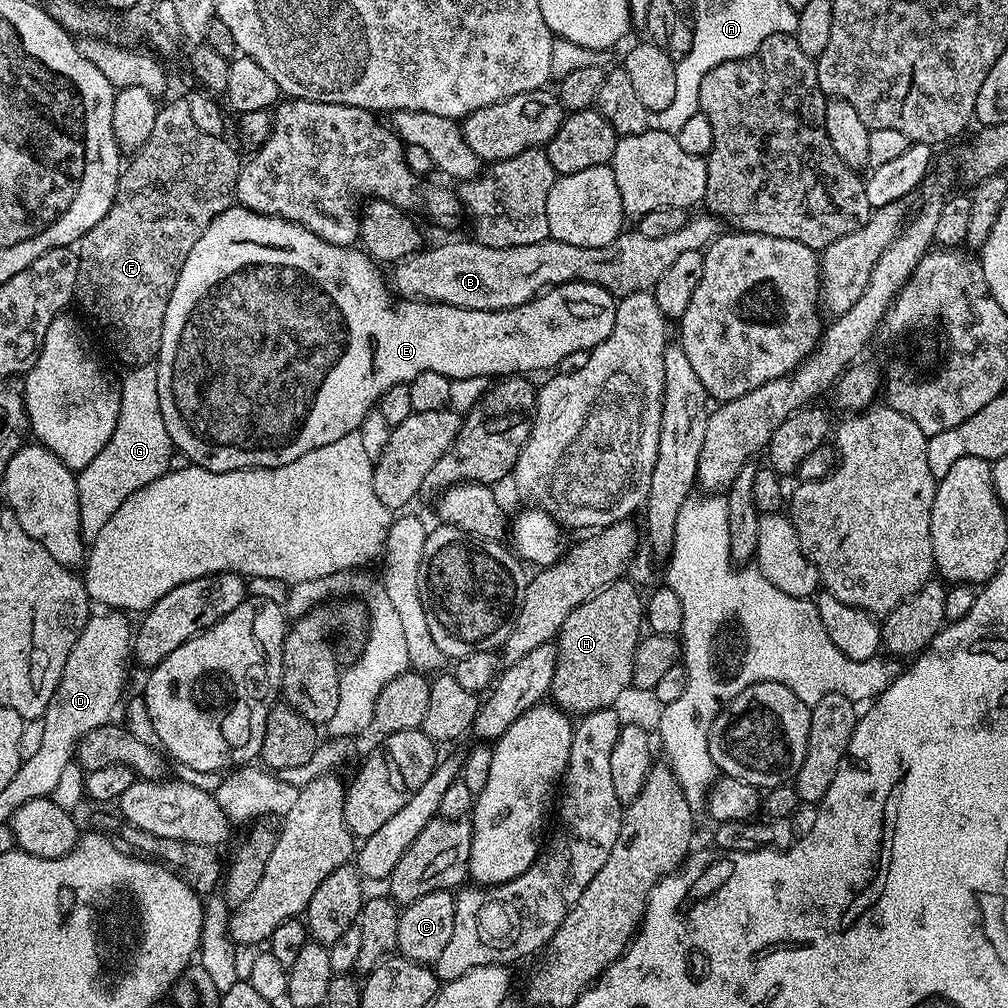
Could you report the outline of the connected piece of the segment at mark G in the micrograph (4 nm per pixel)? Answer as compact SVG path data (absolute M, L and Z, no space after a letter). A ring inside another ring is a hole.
M155 363L137 364L132 372L125 378L124 384L119 385L120 409L118 410L118 424L114 426L114 434L110 434L110 442L90 462L90 466L79 469L76 477L78 486L78 502L80 503L80 535L85 541L91 542L110 522L122 505L127 502L129 496L133 496L140 488L145 488L150 482L154 482L159 476L164 476L173 467L174 445L170 434L166 434L166 422L162 418L162 406L158 402L158 370Z

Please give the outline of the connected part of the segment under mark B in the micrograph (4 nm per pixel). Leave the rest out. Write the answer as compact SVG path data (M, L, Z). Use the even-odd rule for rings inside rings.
M689 215L688 221L675 234L663 238L646 238L638 230L621 231L614 242L606 242L606 246L570 246L570 242L558 242L546 239L534 242L530 246L510 246L495 248L485 244L477 244L475 239L452 240L449 244L440 244L437 248L429 247L414 256L407 256L391 269L390 284L401 297L409 300L428 300L431 304L458 306L466 310L510 310L514 306L522 306L530 302L542 292L556 288L559 284L570 282L590 282L602 286L613 298L629 296L635 292L647 292L662 278L662 274L681 254L689 250L704 252L712 241L722 234L722 221L717 216Z

